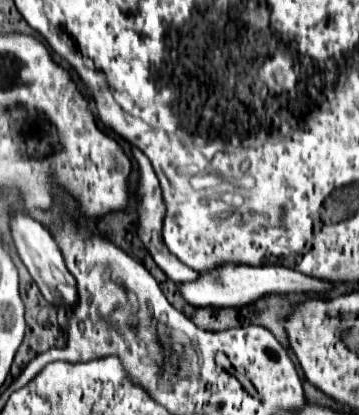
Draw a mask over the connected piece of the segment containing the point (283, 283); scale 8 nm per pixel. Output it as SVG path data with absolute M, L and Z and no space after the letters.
M217 264L209 272L199 272L199 278L193 282L177 284L183 300L191 306L245 306L255 302L265 294L289 294L289 292L325 292L329 284L325 280L317 280L305 276L297 270L285 266L247 266L247 264Z

